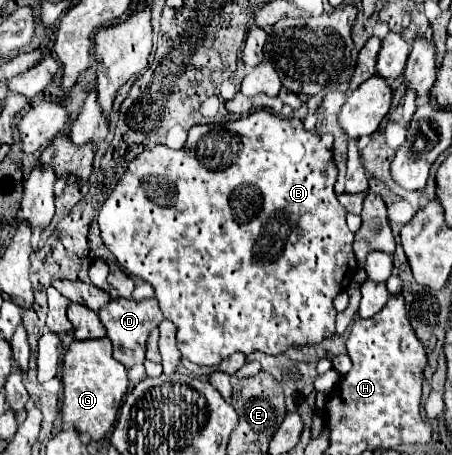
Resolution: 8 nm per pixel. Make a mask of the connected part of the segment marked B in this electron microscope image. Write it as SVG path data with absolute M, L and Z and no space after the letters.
M262 109L238 121L226 121L218 125L194 125L188 131L188 139L182 149L174 151L166 145L156 145L152 149L144 149L128 165L126 173L120 177L100 209L98 225L102 231L102 241L116 255L126 273L132 273L154 287L160 311L178 329L176 347L180 349L182 357L190 359L196 365L218 365L222 359L230 357L236 351L244 355L250 355L254 351L280 355L290 347L318 345L320 341L334 335L336 309L332 305L332 299L350 285L354 273L358 271L358 263L352 251L354 233L350 233L350 229L346 227L346 209L340 205L334 193L336 173L338 167L334 163L334 137L306 131L302 121L296 117L282 119Z

